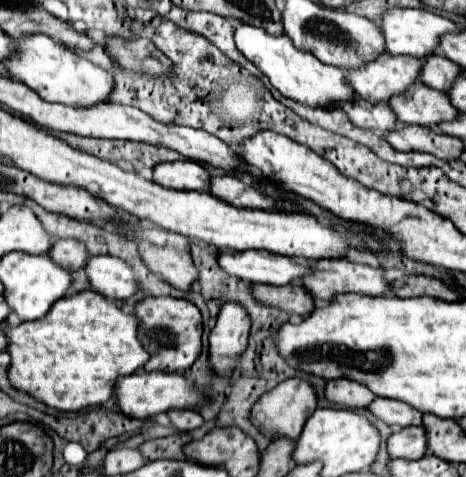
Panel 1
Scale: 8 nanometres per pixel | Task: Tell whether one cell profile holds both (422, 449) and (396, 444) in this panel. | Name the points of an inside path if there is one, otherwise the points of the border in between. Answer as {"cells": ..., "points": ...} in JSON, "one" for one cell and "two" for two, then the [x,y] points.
{"cells":"one","points":[[409,449]]}

